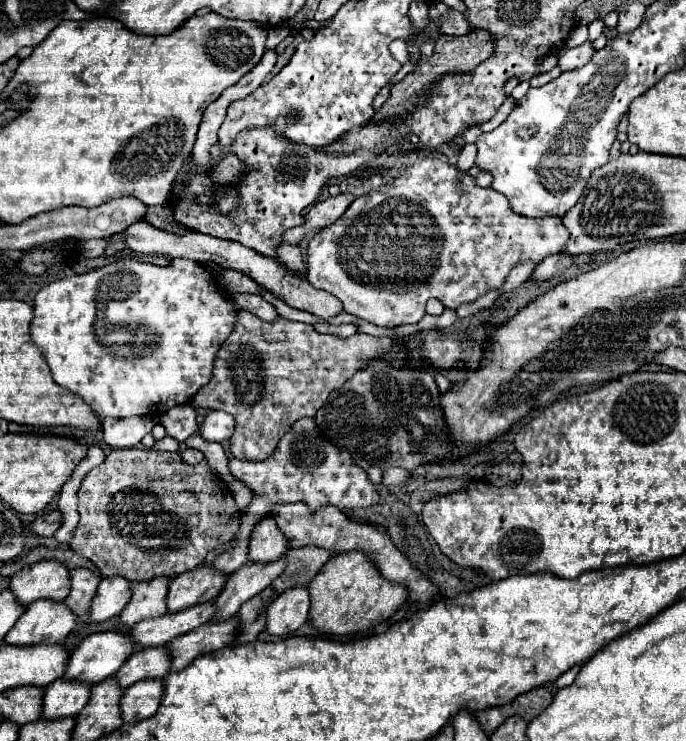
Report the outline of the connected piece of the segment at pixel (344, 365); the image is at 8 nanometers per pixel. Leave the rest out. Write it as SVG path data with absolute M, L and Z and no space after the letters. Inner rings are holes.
M240 311L238 325L216 355L212 379L192 399L192 407L222 409L230 413L236 419L236 429L230 437L232 455L250 461L266 459L274 453L280 437L286 433L286 429L290 429L294 421L298 421L300 417L314 417L334 389L342 387L358 369L362 369L370 359L390 347L394 347L392 337L354 335L348 339L338 339L332 335L320 335L312 325L306 323L292 323L282 317L278 317L278 321L274 323L264 323L258 321L258 317L254 317L252 313Z

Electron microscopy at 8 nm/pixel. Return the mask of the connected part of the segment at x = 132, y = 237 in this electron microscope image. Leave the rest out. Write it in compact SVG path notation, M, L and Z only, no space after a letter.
M138 221L138 223L130 225L124 233L126 233L126 247L136 251L136 253L142 253L142 255L158 253L158 255L166 255L170 259L186 257L186 259L194 259L198 263L212 261L222 269L232 269L232 271L248 275L258 285L262 285L262 289L266 289L276 299L284 301L286 305L290 305L294 309L308 311L308 313L318 315L322 319L328 319L328 317L342 313L342 303L338 303L326 291L312 289L312 285L306 281L306 275L298 277L298 273L290 273L290 269L286 269L286 265L278 265L278 261L274 261L270 257L262 257L260 253L254 253L252 249L248 249L236 241L226 241L226 239L218 239L218 237L210 237L210 235L202 235L202 233L192 233L192 231L178 235L178 233L170 233L164 229L154 229L148 221Z

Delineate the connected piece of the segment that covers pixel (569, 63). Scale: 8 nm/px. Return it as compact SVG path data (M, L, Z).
M582 43L578 47L566 47L560 55L558 55L558 67L560 71L572 71L572 69L580 69L584 67L590 59L592 59L592 43Z

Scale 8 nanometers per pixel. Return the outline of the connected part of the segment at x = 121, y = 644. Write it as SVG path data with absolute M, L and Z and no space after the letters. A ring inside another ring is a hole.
M112 631L94 633L72 651L64 679L78 679L92 685L100 683L106 677L112 677L134 651L130 635Z

